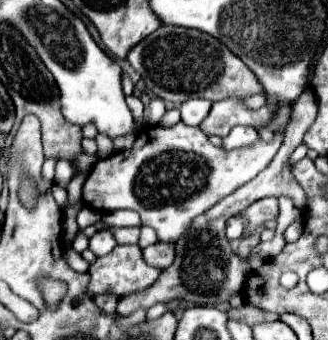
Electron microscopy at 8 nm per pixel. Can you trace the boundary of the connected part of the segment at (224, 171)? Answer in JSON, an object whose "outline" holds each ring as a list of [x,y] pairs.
{"outline":[[[182,121],[172,127],[144,127],[132,149],[96,161],[84,183],[82,199],[100,213],[132,209],[140,215],[142,225],[156,231],[158,241],[176,243],[194,217],[254,179],[272,161],[284,141],[284,127],[280,125],[270,141],[258,139],[250,147],[230,151],[214,147],[198,127],[188,127]]]}

